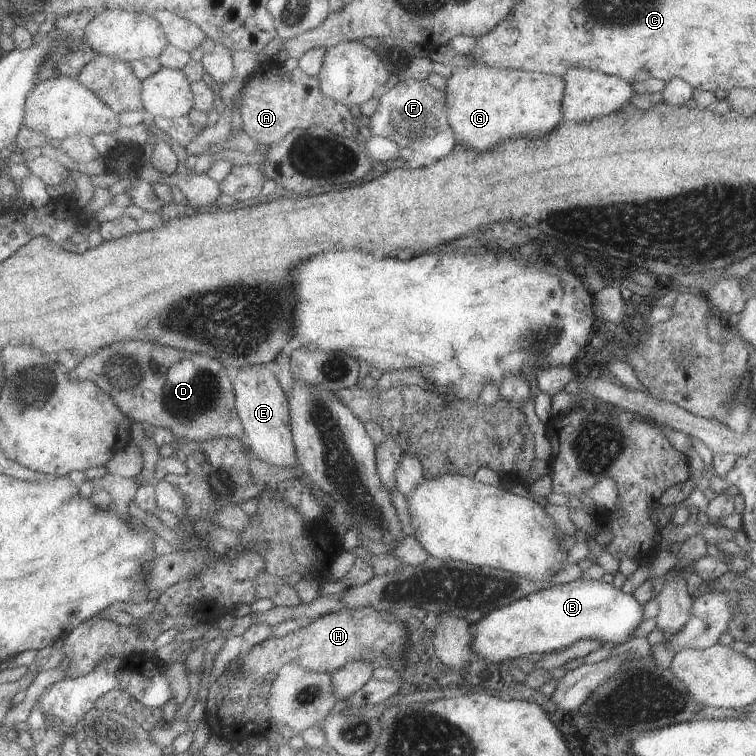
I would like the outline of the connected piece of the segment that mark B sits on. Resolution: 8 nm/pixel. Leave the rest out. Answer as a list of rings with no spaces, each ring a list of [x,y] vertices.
[[[579,578],[551,585],[484,616],[472,627],[472,650],[486,664],[497,664],[532,652],[545,655],[581,639],[595,638],[613,646],[625,641],[642,621],[642,607],[632,594],[621,592],[618,582]]]

